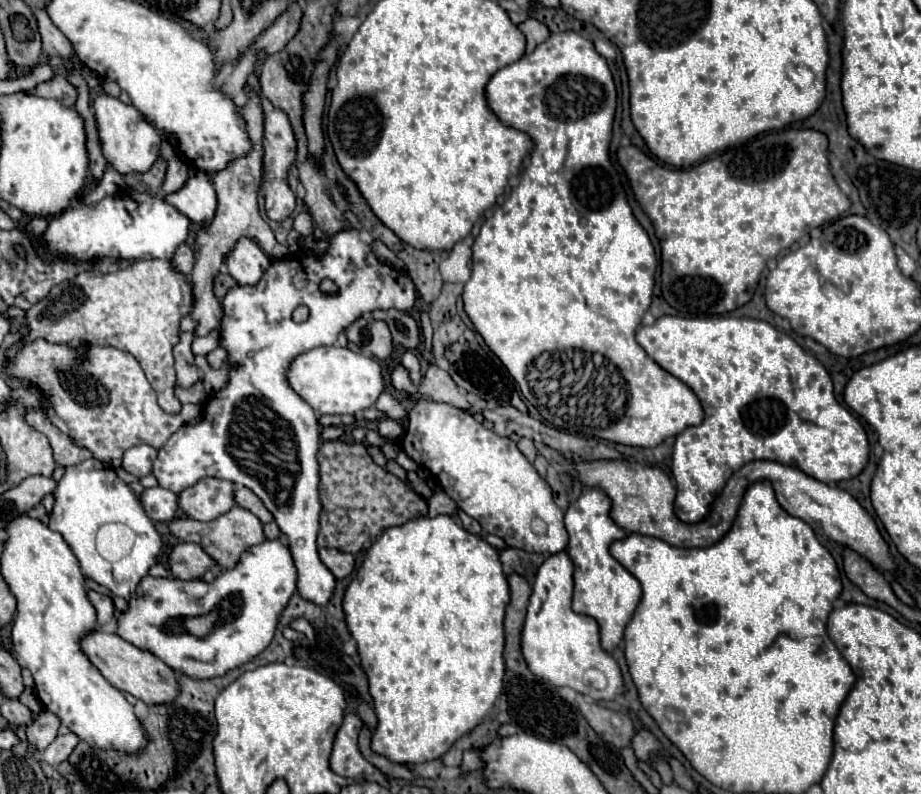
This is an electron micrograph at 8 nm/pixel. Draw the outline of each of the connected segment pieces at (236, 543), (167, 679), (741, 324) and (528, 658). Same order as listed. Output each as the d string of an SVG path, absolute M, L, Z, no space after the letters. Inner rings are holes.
M233 506L229 512L221 514L219 518L215 518L211 522L177 518L177 520L169 522L169 532L175 534L179 540L199 544L221 568L233 568L237 564L237 558L241 552L263 542L263 524L259 522L259 518L255 514L251 514L249 510L245 510L241 506Z
M91 630L81 638L81 650L91 660L91 664L105 676L109 684L113 684L121 692L129 692L145 704L171 702L177 694L177 676L151 652L143 652L131 642L119 638L117 634L107 634L101 630Z
M647 311L641 321L639 330L637 330L637 344L663 368L667 370L669 374L673 374L675 378L679 378L681 382L685 382L695 394L697 398L701 400L701 406L703 406L703 412L705 412L705 420L695 426L695 428L687 428L685 432L681 432L679 436L675 438L675 444L673 444L672 452L672 464L671 474L676 482L676 498L675 498L675 514L679 520L683 522L699 522L701 518L705 518L705 514L709 512L709 506L711 502L717 498L717 494L721 494L725 482L731 478L731 474L735 470L739 470L743 464L751 462L751 460L775 460L775 462L781 462L781 464L787 464L787 466L797 466L801 472L821 480L821 482L841 482L841 480L847 480L847 478L853 478L857 476L867 460L869 460L869 442L867 442L867 434L863 430L863 426L859 424L857 418L853 418L853 414L849 410L845 410L833 396L833 382L827 374L827 370L823 368L823 364L805 354L801 346L795 344L793 338L789 338L787 334L775 330L771 324L763 322L763 320L748 318L748 317L729 317L729 316L661 316L661 318L655 318Z
M565 550L551 554L539 566L533 580L533 594L529 598L527 616L521 634L523 658L533 674L553 686L569 686L593 700L613 700L623 692L623 680L617 662L611 654L599 648L599 626L593 618L575 614L571 610L573 594L573 562ZM587 670L599 670L605 674L605 688L595 688L587 680Z

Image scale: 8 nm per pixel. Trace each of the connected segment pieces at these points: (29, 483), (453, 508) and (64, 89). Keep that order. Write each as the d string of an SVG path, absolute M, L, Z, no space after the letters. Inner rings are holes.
M29 476L19 486L3 492L1 498L5 498L7 502L13 502L17 510L29 512L31 508L41 504L41 500L47 494L53 494L55 488L57 488L57 480L51 476Z
M437 492L429 500L429 518L435 518L439 514L447 514L447 516L457 518L457 504L445 492Z
M55 72L51 80L37 84L33 94L43 96L43 98L55 98L67 108L71 108L77 102L77 88L67 80L67 74L63 72Z

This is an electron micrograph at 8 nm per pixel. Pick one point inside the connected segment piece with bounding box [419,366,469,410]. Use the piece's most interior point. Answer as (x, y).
(437, 385)

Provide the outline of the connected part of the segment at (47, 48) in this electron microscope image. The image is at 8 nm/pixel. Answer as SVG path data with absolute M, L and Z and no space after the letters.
M35 10L35 16L37 16L37 24L39 24L39 34L43 38L43 52L47 52L49 56L63 58L63 60L75 58L75 50L73 50L71 42L65 38L65 34L61 30L57 30L57 26L51 22L47 12Z

